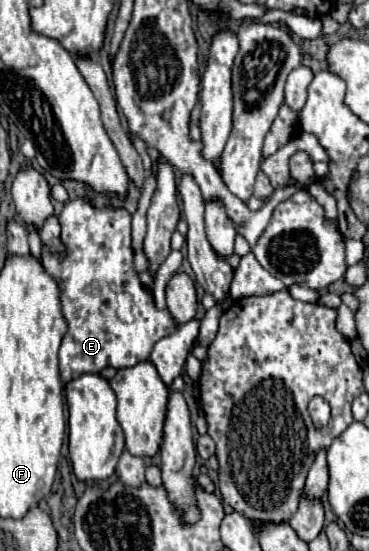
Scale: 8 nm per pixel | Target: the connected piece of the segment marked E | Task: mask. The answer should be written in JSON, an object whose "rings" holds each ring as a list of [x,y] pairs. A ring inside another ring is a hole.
{"rings":[[[85,197],[69,199],[59,213],[61,223],[61,243],[65,247],[65,253],[55,253],[41,245],[41,259],[49,275],[53,275],[57,281],[61,281],[61,301],[63,301],[63,315],[67,319],[67,333],[63,337],[61,349],[59,349],[59,371],[63,383],[69,383],[77,375],[83,373],[99,373],[105,367],[133,367],[141,359],[149,359],[149,351],[157,343],[157,339],[171,335],[177,331],[177,325],[167,309],[157,309],[153,301],[153,293],[139,281],[139,275],[133,267],[133,247],[131,247],[131,213],[123,207],[105,207],[97,209],[93,207]],[[129,293],[131,295],[131,311],[133,321],[125,323],[117,317],[117,295]]]}

